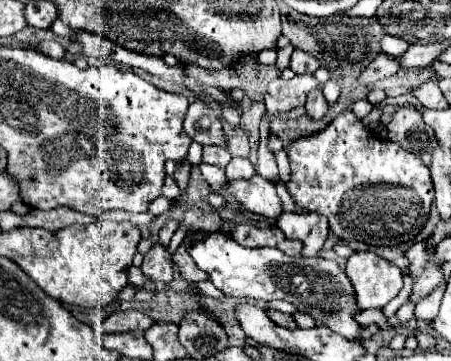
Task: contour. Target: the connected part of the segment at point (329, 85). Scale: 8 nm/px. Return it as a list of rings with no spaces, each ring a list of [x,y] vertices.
[[[341,76],[329,79],[323,86],[323,94],[329,106],[332,106],[338,99],[341,93],[340,82]]]

